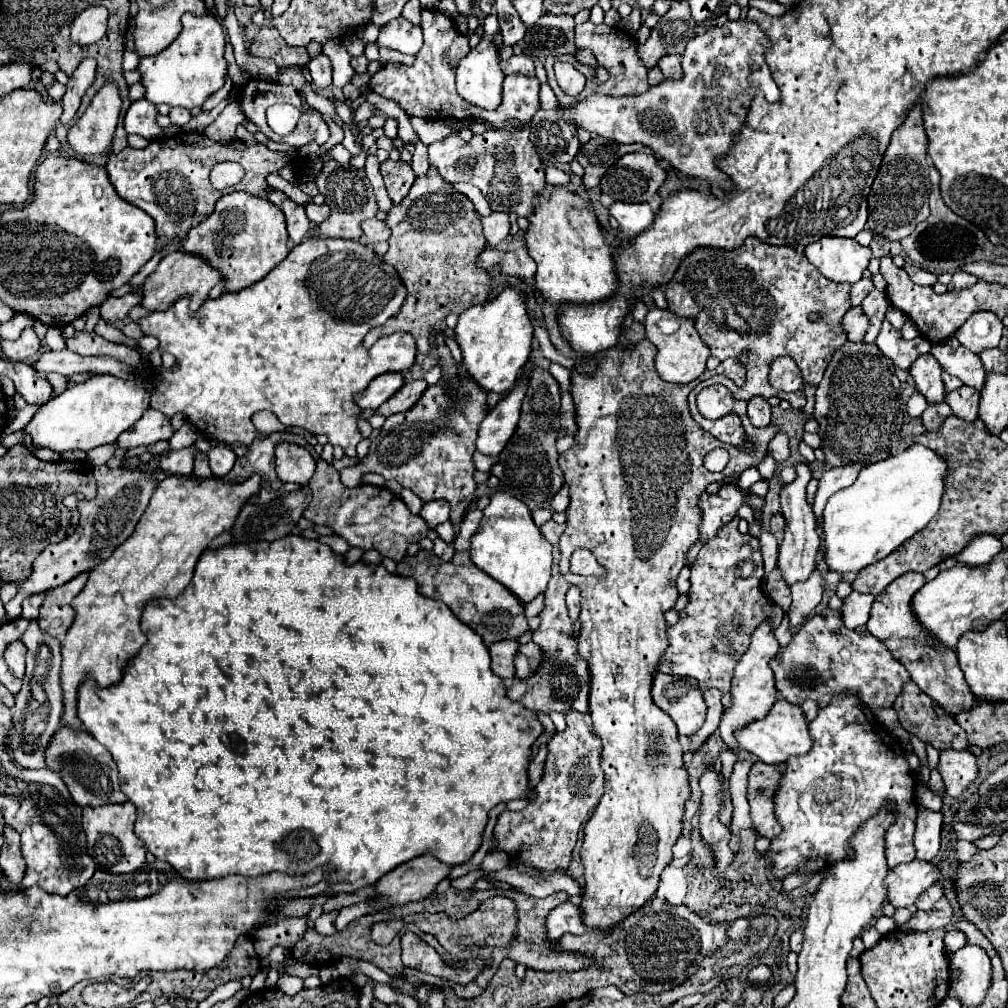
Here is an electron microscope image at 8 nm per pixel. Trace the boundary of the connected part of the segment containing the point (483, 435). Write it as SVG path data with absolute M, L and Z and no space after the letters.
M527 382L515 386L481 422L479 436L477 436L477 450L487 456L497 456L507 440L513 436L521 412L521 400L525 396Z

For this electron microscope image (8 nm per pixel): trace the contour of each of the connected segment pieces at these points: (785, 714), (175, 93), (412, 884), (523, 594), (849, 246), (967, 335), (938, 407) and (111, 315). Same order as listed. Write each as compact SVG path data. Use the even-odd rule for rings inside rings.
M777 700L763 720L755 720L755 722L739 728L739 732L735 732L735 740L739 742L739 746L743 750L751 752L765 764L781 764L789 756L807 754L813 744L811 736L807 732L807 722L805 722L801 706L789 704L787 700Z
M185 14L181 22L181 34L163 52L155 56L143 56L137 70L141 72L141 84L145 86L145 98L149 102L183 106L191 110L195 106L203 106L205 100L223 86L223 76L227 72L227 62L223 58L225 28L211 14Z
M423 854L415 860L399 864L377 882L377 894L391 904L423 900L435 886L449 876L453 866L435 860L433 854Z
M495 492L483 510L483 522L471 538L471 560L477 568L507 586L525 604L545 592L551 576L551 544L535 526L525 502L507 492Z
M827 236L827 238L821 238L821 240L805 246L805 256L825 278L829 278L833 282L849 282L849 284L853 284L853 282L857 282L861 278L863 270L867 268L869 260L871 260L871 248L861 246L853 238Z
M977 312L965 320L965 324L955 332L955 338L965 348L979 354L985 348L997 346L1001 340L1001 332L1003 322L993 312Z
M943 402L943 404L929 404L927 410L923 412L921 420L923 420L923 424L925 424L927 430L937 430L939 424L941 424L947 416L951 416L951 414L953 414L953 412L951 412L951 408L949 408L945 402Z
M131 292L131 294L125 294L121 298L109 296L103 302L103 306L101 306L101 318L105 322L111 322L113 324L115 320L123 320L129 314L129 310L133 306L137 306L137 304L141 304L141 294L139 292Z

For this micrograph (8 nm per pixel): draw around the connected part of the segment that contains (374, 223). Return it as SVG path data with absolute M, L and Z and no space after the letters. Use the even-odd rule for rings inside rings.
M371 218L371 220L365 220L361 224L361 230L363 230L363 238L365 238L365 244L371 248L373 244L377 242L383 242L383 240L389 240L391 232L389 228L385 226L385 222L377 220L377 218Z

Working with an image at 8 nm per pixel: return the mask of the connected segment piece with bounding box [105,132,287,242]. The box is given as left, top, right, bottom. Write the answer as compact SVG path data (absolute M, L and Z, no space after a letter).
M183 132L181 136L177 134L171 138L153 140L141 150L127 146L119 154L111 154L105 168L109 172L109 180L115 186L117 194L129 204L145 210L155 220L159 238L169 242L177 238L183 240L193 226L197 226L201 220L205 220L205 216L211 214L215 202L229 192L229 190L215 190L209 184L209 168L223 160L237 162L245 168L243 180L235 184L233 190L243 190L261 198L265 196L267 188L265 176L269 172L277 172L287 162L283 152L271 152L263 144L255 146L247 146L245 142L217 144L199 132Z

